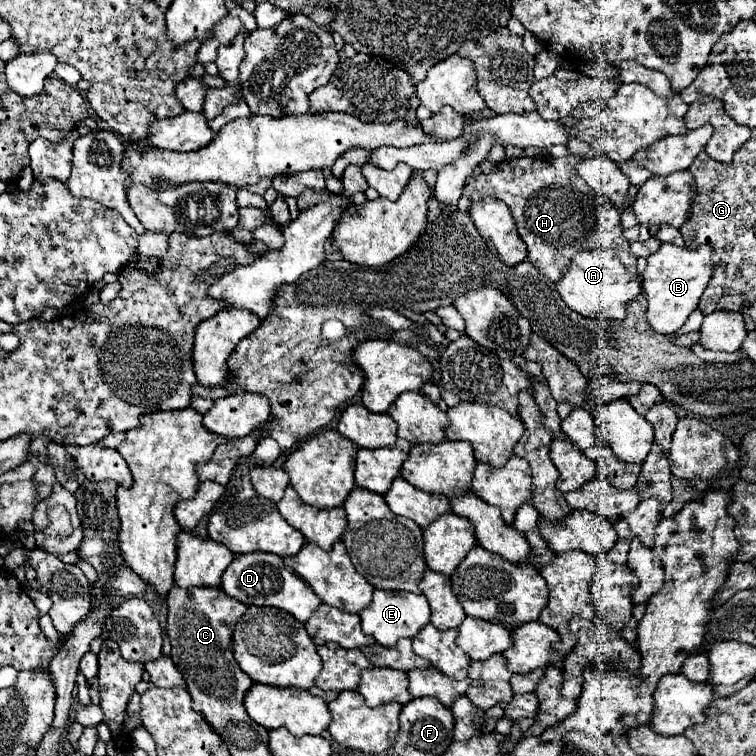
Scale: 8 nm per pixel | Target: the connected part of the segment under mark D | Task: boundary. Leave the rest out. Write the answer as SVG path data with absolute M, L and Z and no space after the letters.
M251 552L235 556L235 560L223 572L221 590L247 606L255 604L255 606L273 606L285 610L291 616L295 616L299 622L307 622L321 604L315 592L311 592L311 588L299 576L295 576L295 572L285 568L283 558L267 552Z

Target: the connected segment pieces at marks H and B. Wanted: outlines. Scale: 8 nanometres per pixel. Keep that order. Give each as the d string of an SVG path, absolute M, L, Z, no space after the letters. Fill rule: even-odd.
M567 154L563 158L513 158L501 162L493 168L491 174L479 174L471 178L463 194L471 200L481 200L493 196L503 200L515 222L519 236L527 244L527 258L543 276L551 282L563 278L563 272L569 268L571 258L579 250L595 250L595 248L611 248L619 260L635 274L637 258L631 254L629 240L623 238L621 226L621 212L607 200L607 196L599 196L587 182L579 180L575 172L575 164L579 162L577 156Z
M661 244L661 248L647 258L643 276L643 294L647 298L647 322L653 332L673 334L677 332L689 314L697 308L701 294L705 292L713 272L711 248L679 248L675 244Z

